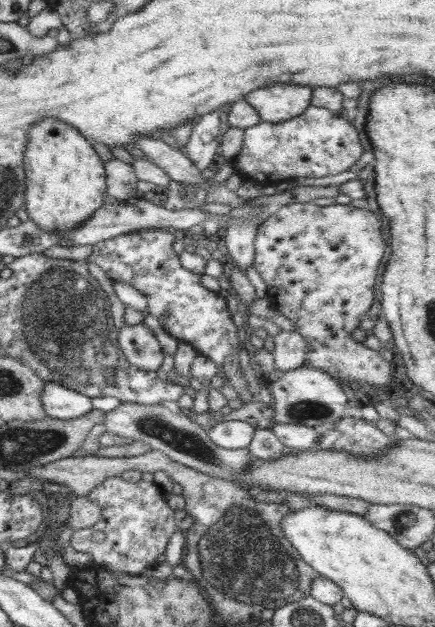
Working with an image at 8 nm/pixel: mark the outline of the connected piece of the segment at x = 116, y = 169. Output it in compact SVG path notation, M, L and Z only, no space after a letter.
M115 156L110 161L104 163L106 169L106 192L118 198L121 201L127 201L136 195L136 173L131 164L116 158Z

